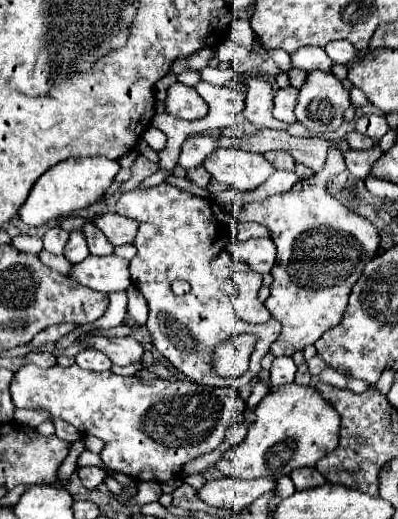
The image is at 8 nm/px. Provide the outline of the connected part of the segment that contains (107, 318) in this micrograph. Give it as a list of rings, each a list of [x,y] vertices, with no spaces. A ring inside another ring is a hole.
[[[117,291],[117,293],[109,293],[109,299],[111,299],[111,305],[107,309],[107,313],[101,317],[101,321],[94,321],[93,323],[87,323],[79,326],[75,331],[61,337],[61,351],[65,351],[73,341],[75,337],[88,333],[96,328],[111,329],[111,327],[117,327],[123,323],[123,317],[127,313],[127,295],[125,291]]]

